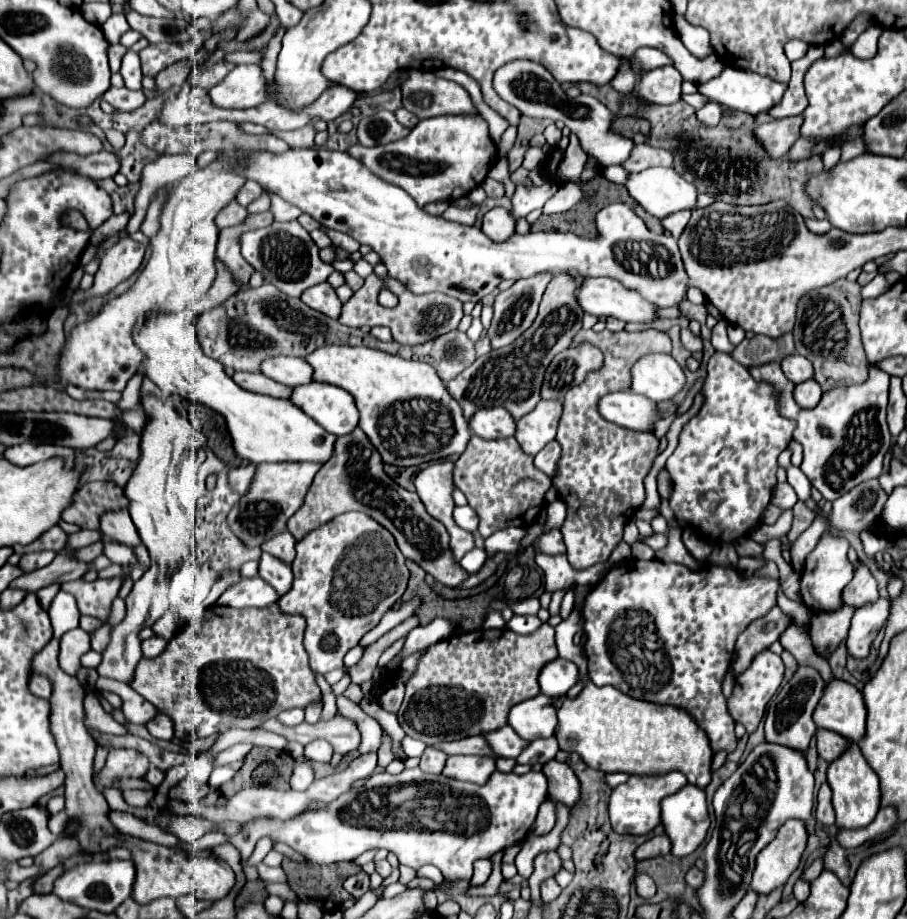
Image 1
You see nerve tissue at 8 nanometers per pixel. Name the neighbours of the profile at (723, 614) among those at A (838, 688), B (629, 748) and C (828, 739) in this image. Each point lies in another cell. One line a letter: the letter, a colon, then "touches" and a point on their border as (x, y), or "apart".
A: apart
B: touches (659, 704)
C: apart

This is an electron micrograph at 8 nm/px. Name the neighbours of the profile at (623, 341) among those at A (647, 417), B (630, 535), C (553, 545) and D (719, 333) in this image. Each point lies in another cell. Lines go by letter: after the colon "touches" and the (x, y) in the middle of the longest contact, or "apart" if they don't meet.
A: touches (615, 422)
B: touches (623, 528)
C: touches (563, 540)
D: apart

